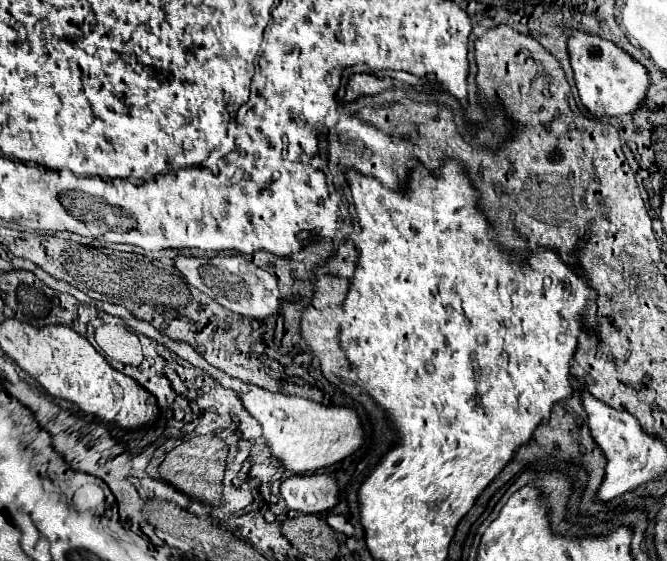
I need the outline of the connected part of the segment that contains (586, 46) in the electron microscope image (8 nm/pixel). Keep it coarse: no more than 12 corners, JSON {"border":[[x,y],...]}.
{"border":[[571,32],[579,98],[595,118],[641,106],[649,74],[619,46]]}

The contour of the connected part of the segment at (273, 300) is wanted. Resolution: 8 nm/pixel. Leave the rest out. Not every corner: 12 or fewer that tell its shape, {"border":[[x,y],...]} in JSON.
{"border":[[179,256],[191,286],[239,316],[279,314],[275,276],[243,256]]}

